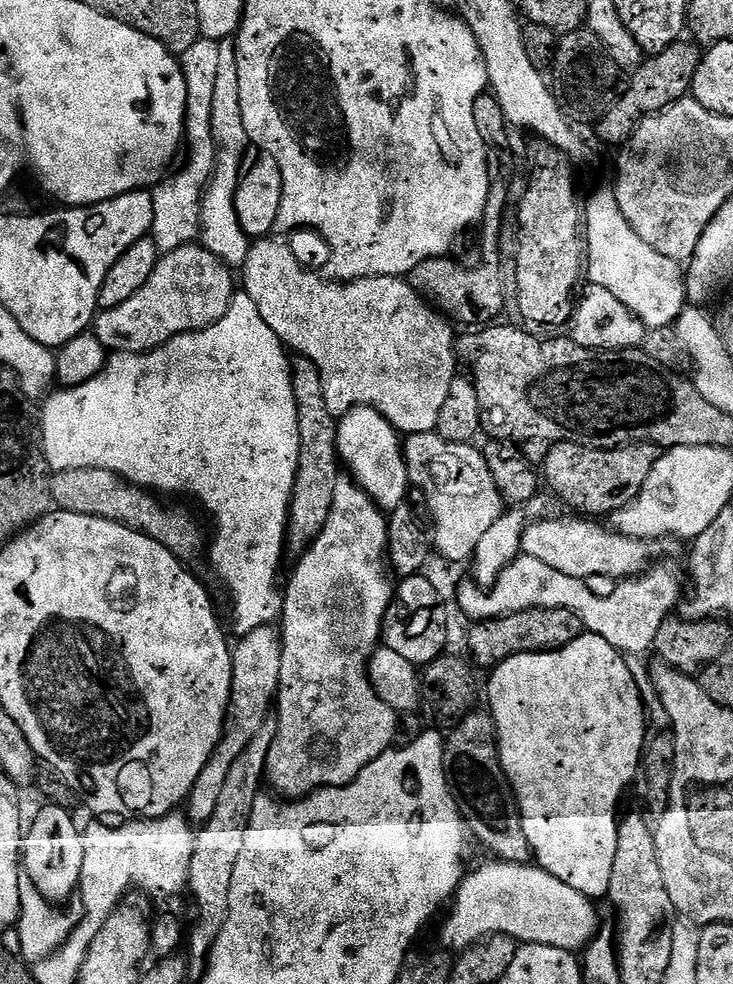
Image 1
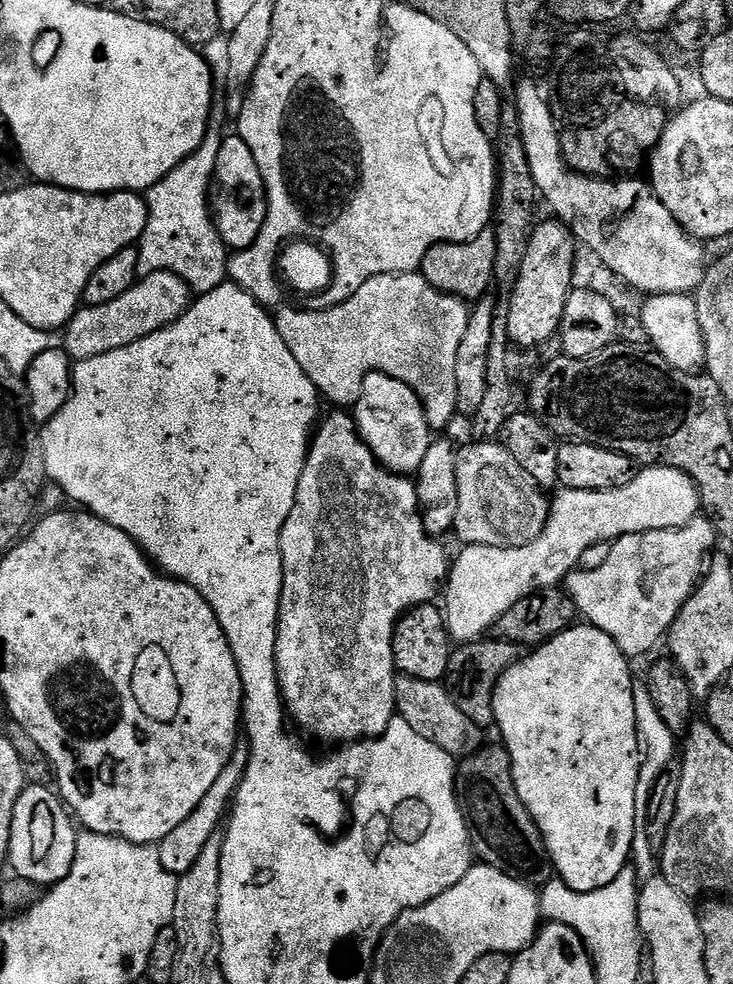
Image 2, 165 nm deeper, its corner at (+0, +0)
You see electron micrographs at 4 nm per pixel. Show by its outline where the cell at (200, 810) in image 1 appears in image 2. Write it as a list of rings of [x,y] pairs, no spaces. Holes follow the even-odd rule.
[[[237,750],[232,753],[230,762],[226,766],[226,770],[222,770],[222,774],[218,774],[214,786],[210,786],[210,790],[206,793],[206,798],[202,798],[202,802],[198,802],[198,806],[194,806],[194,814],[190,814],[190,818],[186,818],[186,822],[182,822],[174,830],[170,830],[170,834],[166,834],[166,838],[162,838],[159,842],[160,861],[162,866],[166,866],[166,870],[179,878],[182,874],[186,874],[186,870],[190,870],[190,866],[194,866],[194,862],[198,862],[198,854],[202,854],[202,850],[206,848],[206,842],[214,835],[217,835],[216,828],[225,821],[229,815],[230,805],[236,799],[236,791],[240,785],[240,780],[244,777],[244,771],[248,765],[248,752]]]

